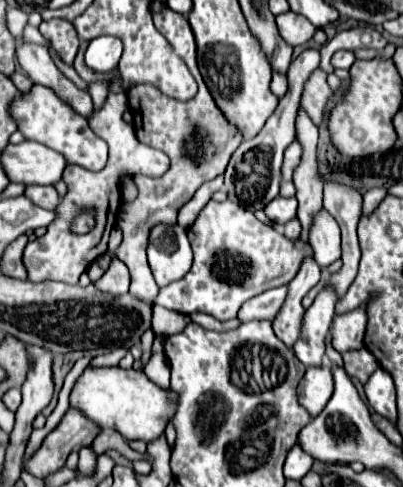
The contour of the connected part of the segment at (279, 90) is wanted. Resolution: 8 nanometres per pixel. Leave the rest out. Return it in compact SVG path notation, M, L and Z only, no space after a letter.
M273 71L273 79L271 79L271 91L277 97L283 97L287 91L287 77L283 77L279 71Z

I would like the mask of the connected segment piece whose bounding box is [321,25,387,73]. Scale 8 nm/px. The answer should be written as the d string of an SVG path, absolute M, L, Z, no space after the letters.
M369 25L367 27L355 27L355 29L349 29L349 31L341 31L327 45L321 47L321 69L325 73L333 73L331 57L339 49L357 51L357 49L363 49L363 47L373 47L373 49L381 51L385 45L387 45L385 37Z

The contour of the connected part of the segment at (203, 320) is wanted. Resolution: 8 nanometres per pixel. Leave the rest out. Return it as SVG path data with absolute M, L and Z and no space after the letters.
M197 312L190 315L192 322L205 327L205 329L214 328L218 331L227 331L236 329L240 325L240 321L238 318L231 319L226 322L219 322L216 318L209 314Z

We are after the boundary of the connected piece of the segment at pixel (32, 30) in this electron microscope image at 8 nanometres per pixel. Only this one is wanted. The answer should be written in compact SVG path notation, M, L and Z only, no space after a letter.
M25 25L25 29L23 29L23 33L21 33L21 39L25 41L25 43L43 43L45 45L45 39L41 37L41 33L39 33L39 29L37 27L33 27L33 25Z

